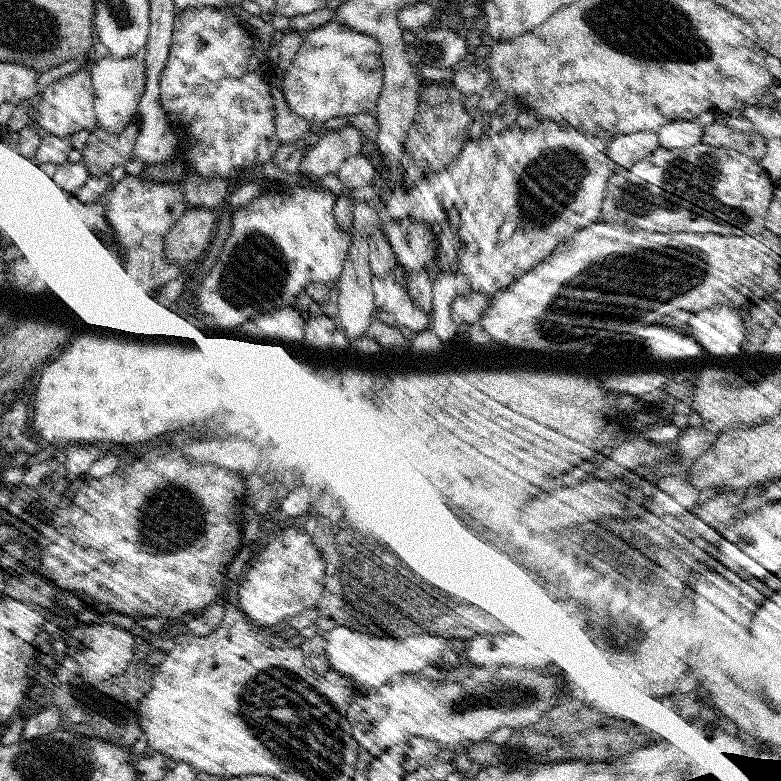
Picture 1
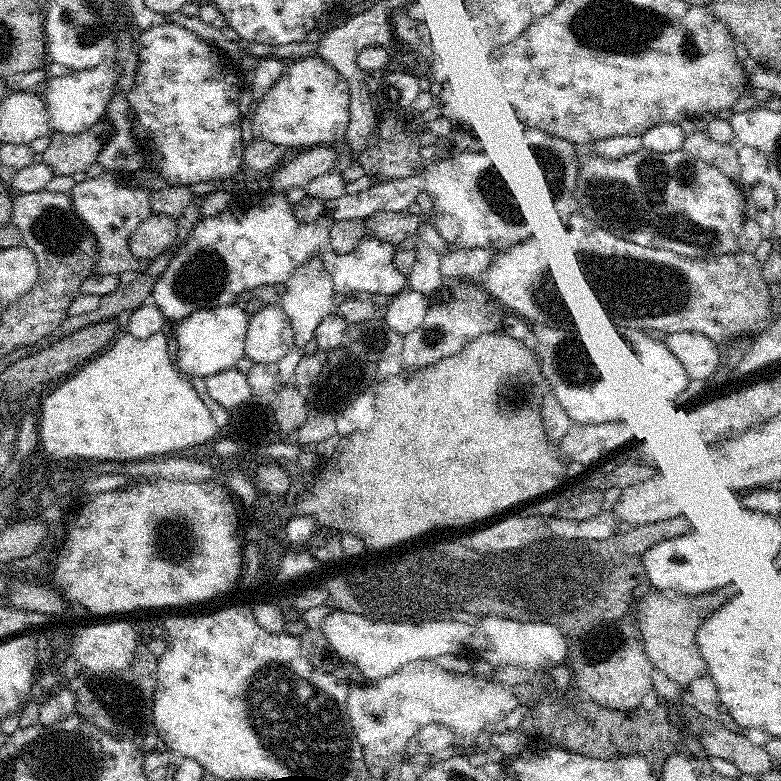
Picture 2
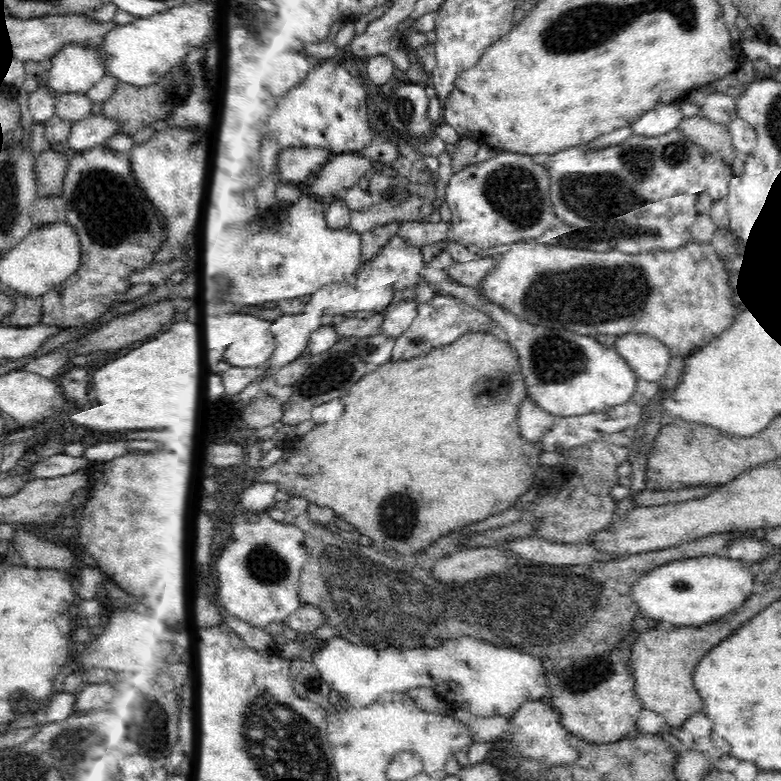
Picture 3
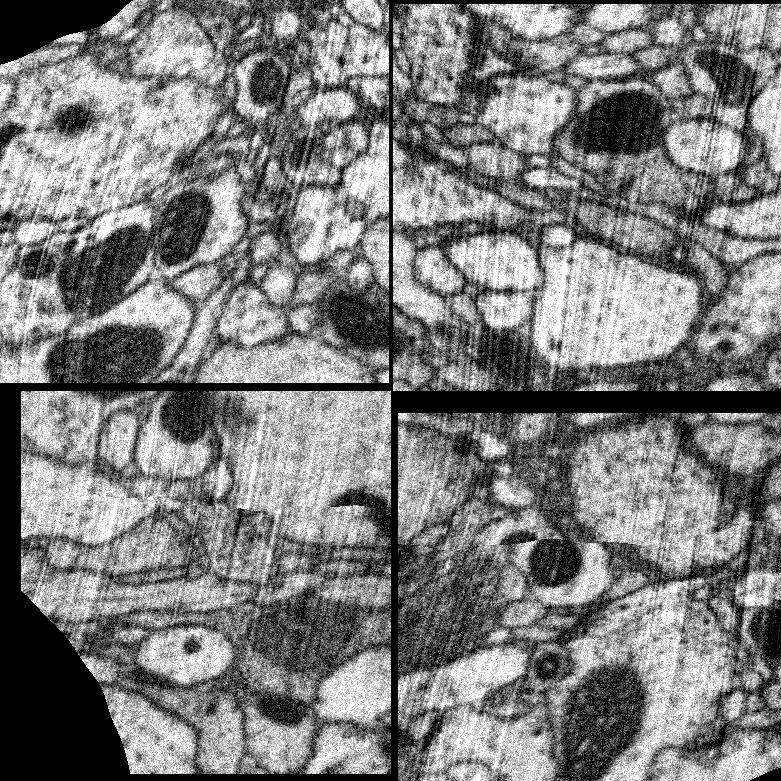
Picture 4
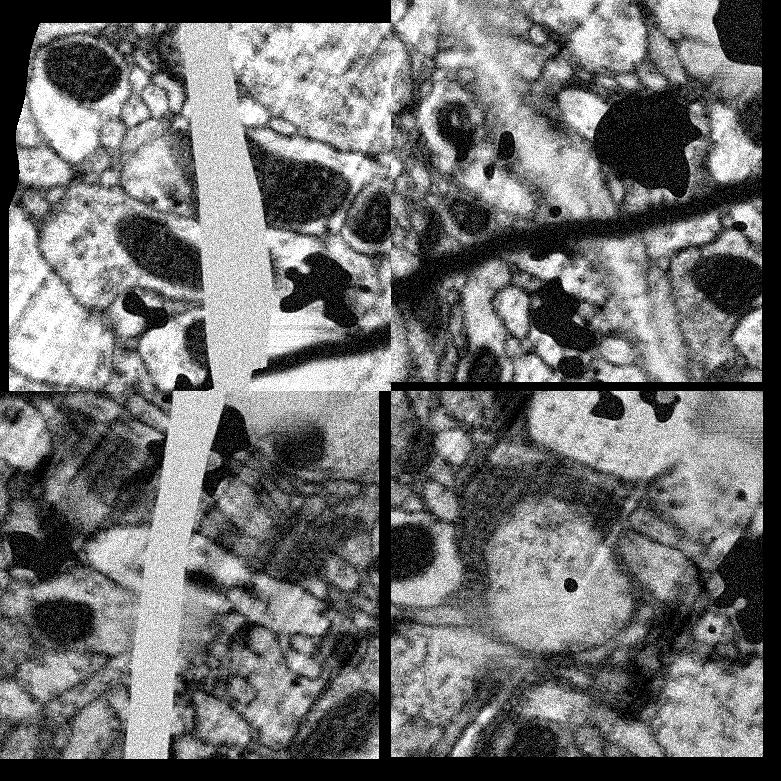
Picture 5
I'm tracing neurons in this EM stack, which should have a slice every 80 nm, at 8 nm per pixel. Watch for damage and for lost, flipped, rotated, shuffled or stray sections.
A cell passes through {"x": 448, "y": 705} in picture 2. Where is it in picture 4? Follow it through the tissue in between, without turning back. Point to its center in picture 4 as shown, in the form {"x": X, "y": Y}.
{"x": 516, "y": 748}

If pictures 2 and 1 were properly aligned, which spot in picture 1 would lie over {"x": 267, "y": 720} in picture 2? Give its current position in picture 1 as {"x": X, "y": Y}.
{"x": 270, "y": 721}

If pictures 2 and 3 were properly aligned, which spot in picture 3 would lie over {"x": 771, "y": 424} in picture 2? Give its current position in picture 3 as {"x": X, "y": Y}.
{"x": 751, "y": 471}

